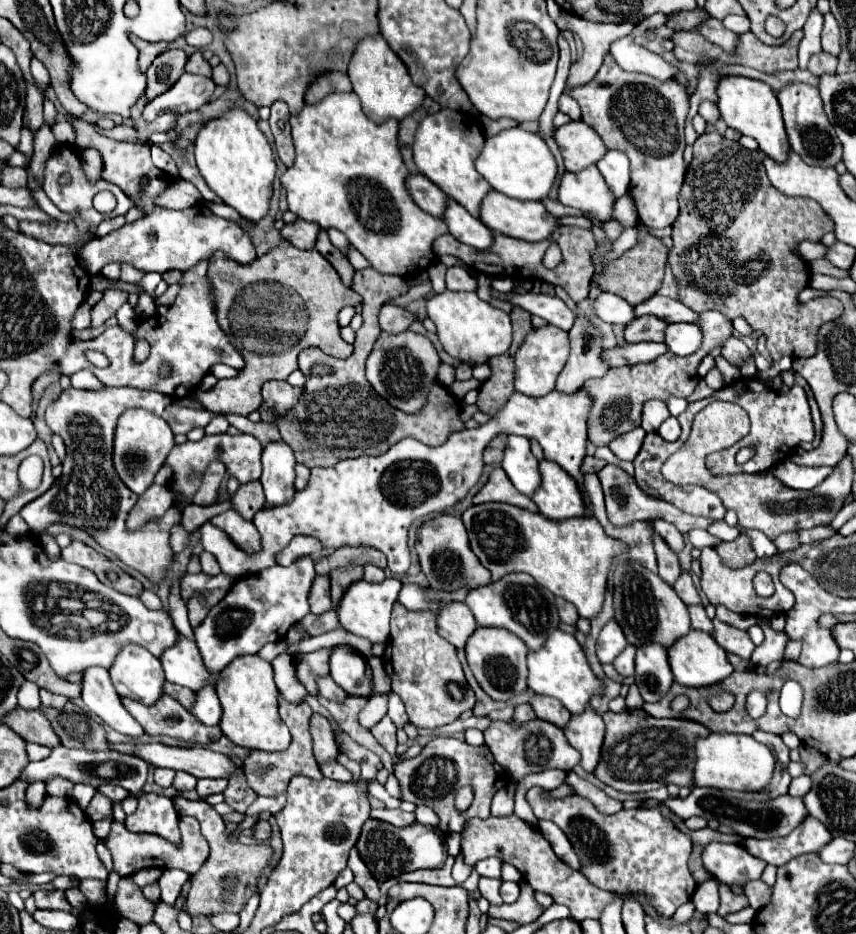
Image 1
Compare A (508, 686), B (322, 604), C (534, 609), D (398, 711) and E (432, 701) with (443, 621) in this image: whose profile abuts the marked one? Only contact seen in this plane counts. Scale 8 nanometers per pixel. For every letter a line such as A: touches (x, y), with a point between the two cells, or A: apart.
A: touches (470, 637)
B: apart
C: touches (471, 612)
D: apart
E: touches (442, 635)

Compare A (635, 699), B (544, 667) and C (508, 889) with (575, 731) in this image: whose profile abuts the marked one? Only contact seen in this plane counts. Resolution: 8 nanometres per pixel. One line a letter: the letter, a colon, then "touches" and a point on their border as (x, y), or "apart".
A: apart
B: touches (582, 712)
C: apart

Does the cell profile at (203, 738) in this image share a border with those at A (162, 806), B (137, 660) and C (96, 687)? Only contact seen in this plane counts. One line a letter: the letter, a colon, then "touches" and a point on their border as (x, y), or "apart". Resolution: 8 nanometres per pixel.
A: apart
B: touches (142, 703)
C: touches (132, 716)

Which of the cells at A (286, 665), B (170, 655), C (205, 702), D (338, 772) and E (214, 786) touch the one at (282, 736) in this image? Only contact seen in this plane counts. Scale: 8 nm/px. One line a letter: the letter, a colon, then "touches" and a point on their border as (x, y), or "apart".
A: touches (273, 679)
B: touches (220, 680)
C: touches (220, 705)
D: apart
E: apart

